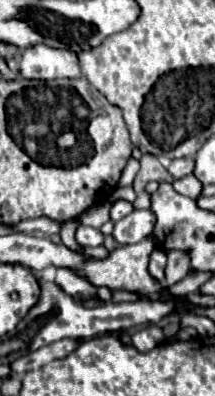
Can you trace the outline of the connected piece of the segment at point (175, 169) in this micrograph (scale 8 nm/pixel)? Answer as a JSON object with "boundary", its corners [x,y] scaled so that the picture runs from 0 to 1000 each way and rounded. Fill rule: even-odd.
{"boundary":[[[823,399],[786,419],[786,434],[795,434],[805,449],[879,444],[879,439],[898,439],[898,429],[907,429],[907,404],[898,399]]]}

